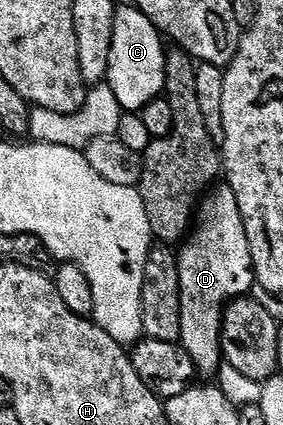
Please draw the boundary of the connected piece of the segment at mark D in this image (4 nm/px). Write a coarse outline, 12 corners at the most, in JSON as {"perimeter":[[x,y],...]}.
{"perimeter":[[229,184],[203,197],[178,252],[180,343],[203,377],[222,313],[255,287]]}

